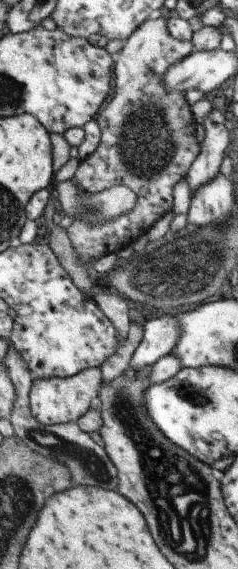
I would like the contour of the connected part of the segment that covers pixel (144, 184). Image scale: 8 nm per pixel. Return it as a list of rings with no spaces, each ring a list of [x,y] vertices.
[[[153,17],[142,23],[125,47],[119,52],[115,62],[115,93],[106,108],[100,112],[96,122],[101,130],[101,140],[96,151],[80,165],[73,177],[89,193],[97,193],[113,186],[126,185],[138,195],[136,206],[130,213],[116,217],[101,227],[90,227],[84,219],[76,219],[66,230],[74,251],[82,262],[90,268],[100,256],[118,252],[122,246],[131,245],[137,238],[146,234],[164,214],[175,208],[175,188],[186,179],[190,167],[199,158],[202,143],[196,138],[195,113],[187,101],[186,93],[168,92],[166,74],[172,66],[187,58],[195,50],[192,41],[181,41],[169,31],[168,19]]]

